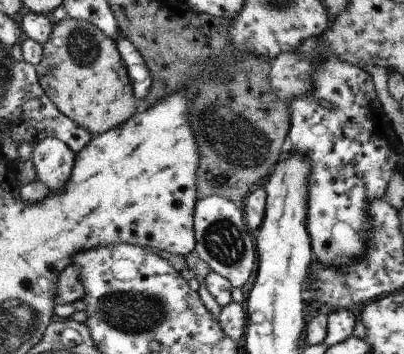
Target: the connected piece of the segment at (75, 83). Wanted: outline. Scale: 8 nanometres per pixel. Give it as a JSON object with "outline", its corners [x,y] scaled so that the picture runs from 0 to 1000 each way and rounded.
{"outline":[[[163,51],[134,68],[126,110],[106,124],[106,172],[87,189],[97,240],[136,302],[225,381],[252,381],[272,364],[304,353],[349,308],[349,285],[329,268],[329,240],[304,167],[290,138],[287,116],[265,105],[230,65],[196,54]]]}

